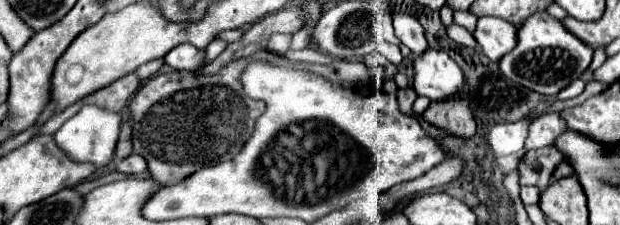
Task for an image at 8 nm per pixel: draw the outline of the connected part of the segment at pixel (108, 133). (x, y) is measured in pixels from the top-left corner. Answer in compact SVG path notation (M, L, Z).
M85 105L75 117L71 117L55 133L55 141L57 141L59 149L71 161L75 161L75 163L91 163L91 165L95 165L95 169L103 169L111 161L111 157L115 153L119 127L121 127L121 115L119 113L107 113L107 109L99 109L97 105Z

